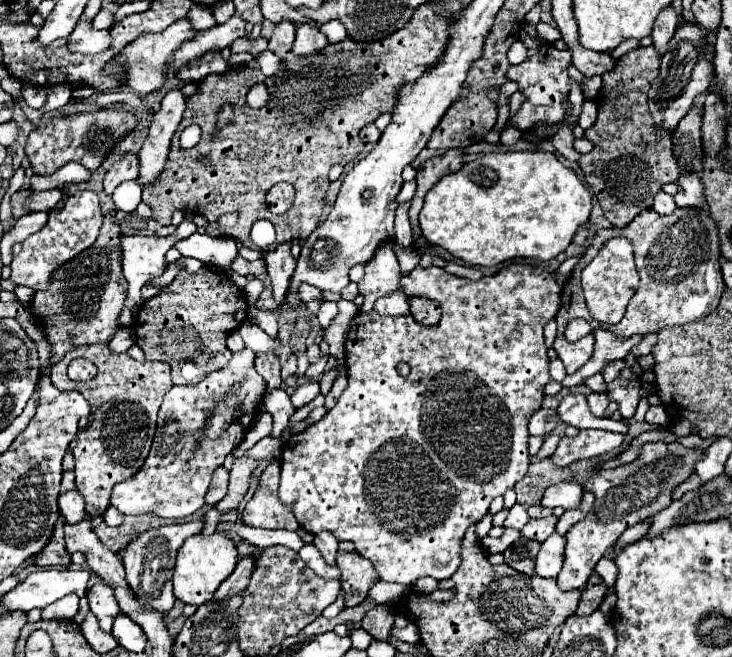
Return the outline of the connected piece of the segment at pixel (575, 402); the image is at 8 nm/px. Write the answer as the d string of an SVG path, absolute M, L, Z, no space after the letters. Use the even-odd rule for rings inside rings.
M568 395L562 399L562 403L558 405L558 415L562 417L564 423L572 425L572 427L578 427L578 429L588 429L588 427L594 427L594 429L606 429L606 431L618 431L618 433L626 433L628 431L628 425L626 421L612 421L612 419L600 419L600 417L594 417L588 409L588 403L586 403L586 397L584 395Z

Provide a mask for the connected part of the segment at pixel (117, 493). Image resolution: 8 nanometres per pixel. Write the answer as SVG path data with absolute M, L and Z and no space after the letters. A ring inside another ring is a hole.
M242 349L234 353L232 361L224 369L212 371L192 387L174 385L164 395L150 455L134 477L116 483L112 489L112 505L120 513L154 513L161 518L178 519L196 513L204 505L204 495L214 469L222 465L232 447L244 439L244 433L256 417L256 405L262 399L266 385L254 369L254 357L254 351ZM236 383L240 383L238 389L234 389ZM224 395L228 397L224 403L220 403ZM210 411L214 411L214 419L206 427L208 441L202 441L200 449L194 449L198 431L202 429Z

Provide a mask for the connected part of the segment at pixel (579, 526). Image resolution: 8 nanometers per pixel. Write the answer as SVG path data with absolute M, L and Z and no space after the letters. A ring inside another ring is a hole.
M652 441L644 443L642 453L636 461L618 465L614 469L596 471L582 485L584 491L594 493L600 501L600 515L590 511L582 521L572 525L566 533L566 557L560 575L556 577L562 591L582 589L594 571L594 565L606 555L606 551L616 543L616 539L632 525L654 517L672 501L674 489L684 483L692 473L698 459L704 457L702 449L688 449L678 441Z

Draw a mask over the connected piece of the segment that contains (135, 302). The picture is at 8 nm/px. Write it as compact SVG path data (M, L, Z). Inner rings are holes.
M183 219L180 225L177 227L176 232L168 237L134 237L134 235L122 235L120 237L120 253L122 253L122 271L124 271L124 277L130 285L130 293L126 297L126 305L122 309L122 317L120 317L120 323L124 327L132 325L132 321L136 319L136 313L140 311L140 305L144 305L144 299L142 299L142 293L140 289L144 287L146 281L154 279L154 277L160 277L164 273L164 265L166 265L166 251L179 241L185 239L197 231L197 226L193 220Z

